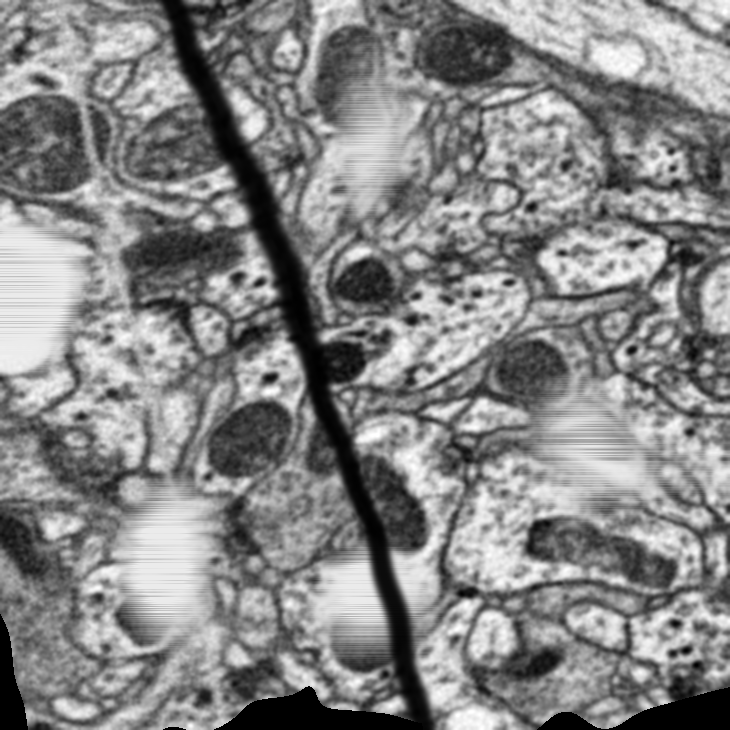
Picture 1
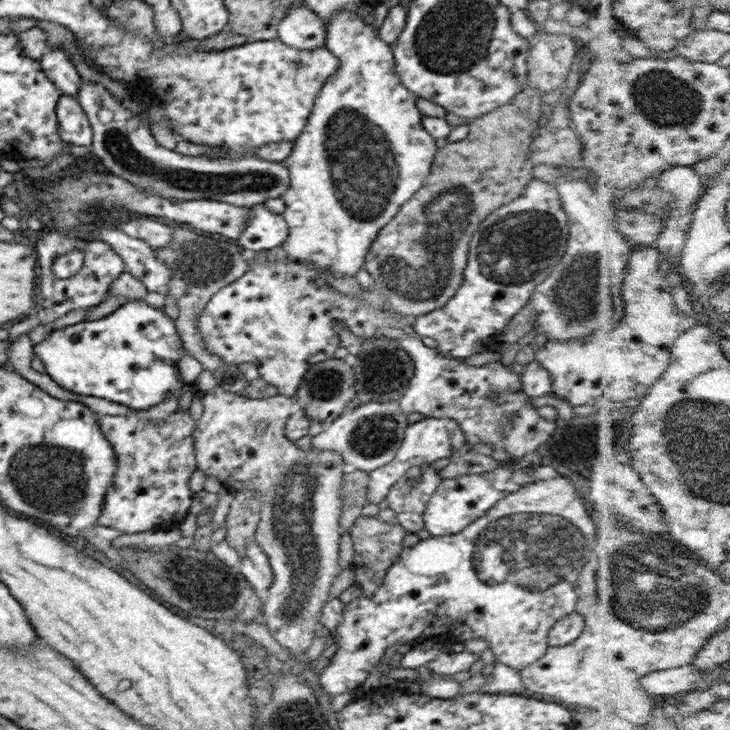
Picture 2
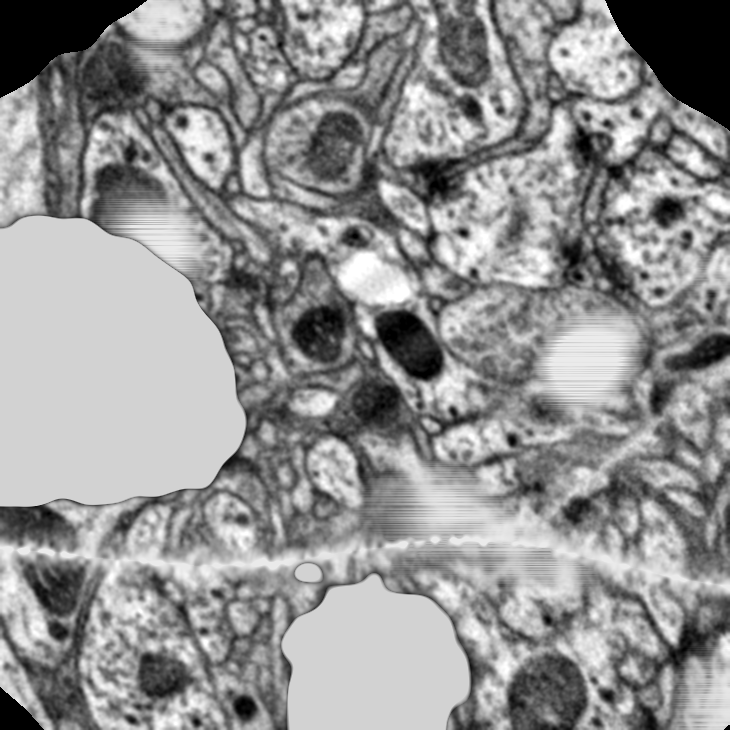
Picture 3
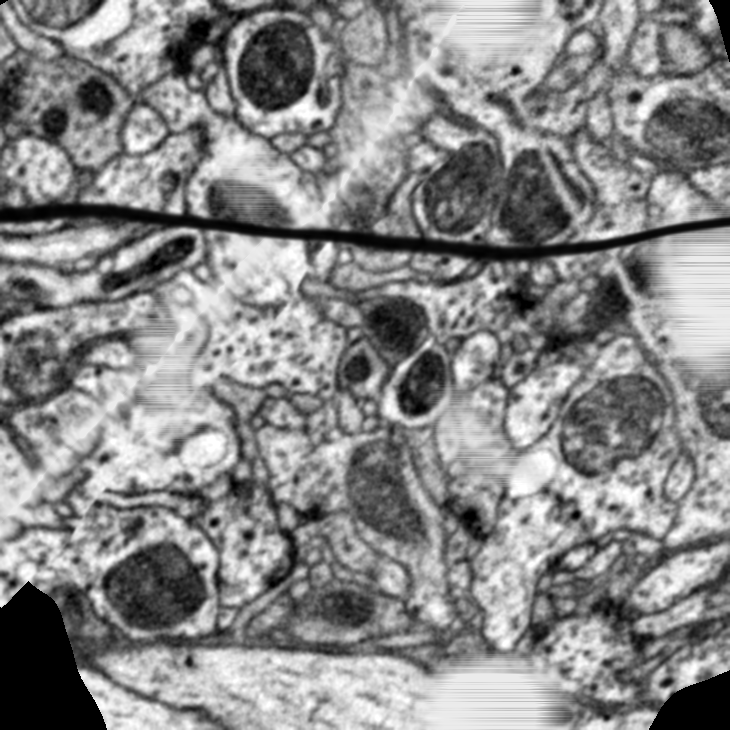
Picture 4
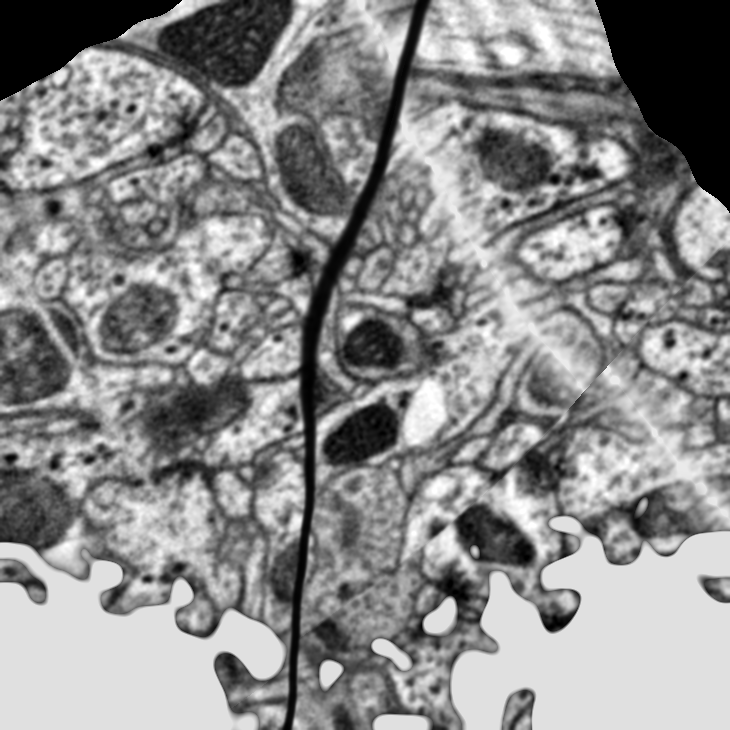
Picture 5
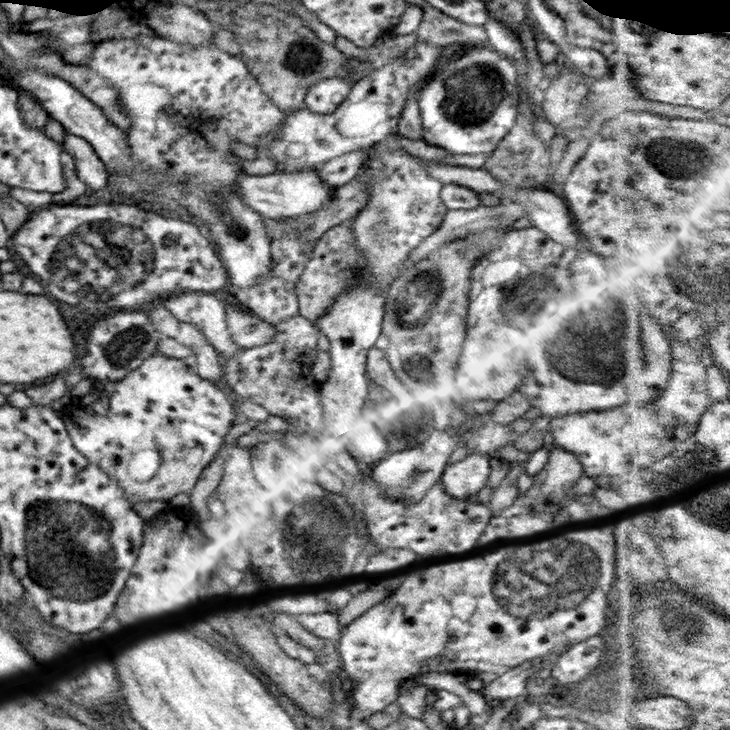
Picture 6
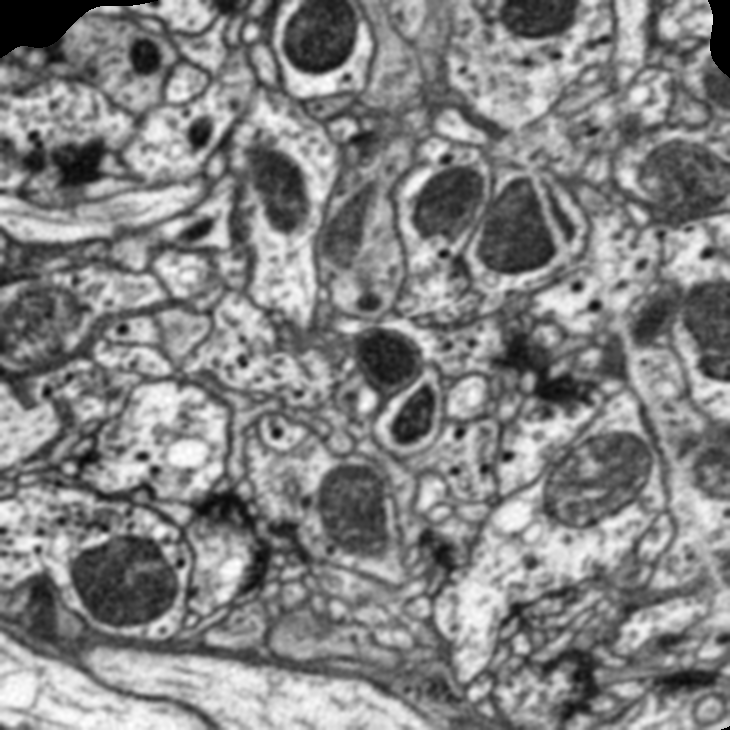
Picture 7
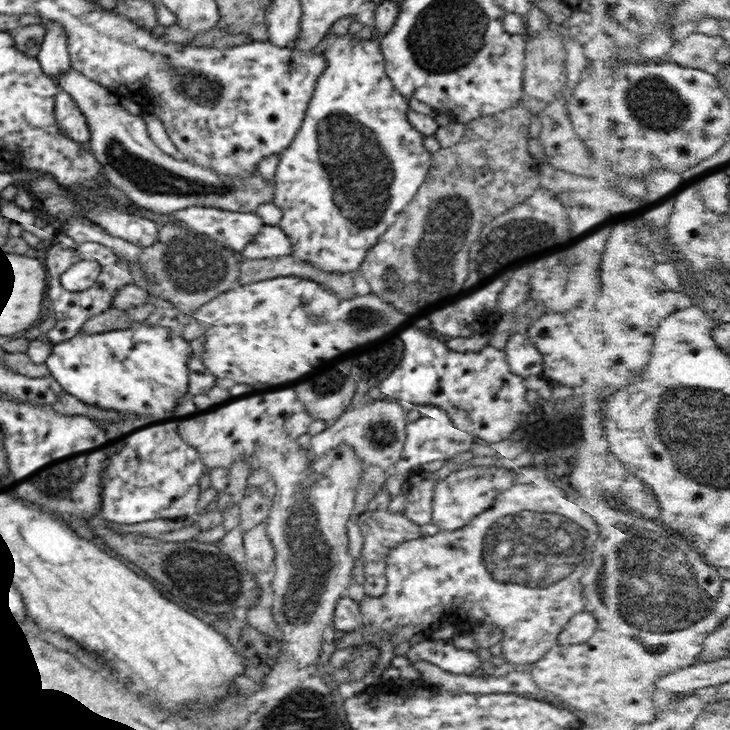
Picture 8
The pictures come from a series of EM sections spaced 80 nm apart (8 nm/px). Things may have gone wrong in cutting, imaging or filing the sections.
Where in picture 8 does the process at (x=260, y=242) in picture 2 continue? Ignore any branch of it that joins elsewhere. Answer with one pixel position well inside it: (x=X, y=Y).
(x=272, y=242)

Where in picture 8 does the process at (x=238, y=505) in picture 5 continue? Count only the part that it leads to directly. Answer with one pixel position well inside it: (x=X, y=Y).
(x=524, y=361)

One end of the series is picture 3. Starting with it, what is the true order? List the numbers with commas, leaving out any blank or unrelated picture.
3, 5, 1, 8, 2, 4, 7, 6

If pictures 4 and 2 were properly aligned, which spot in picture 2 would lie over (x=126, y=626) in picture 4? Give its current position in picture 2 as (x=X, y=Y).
(x=6, y=498)

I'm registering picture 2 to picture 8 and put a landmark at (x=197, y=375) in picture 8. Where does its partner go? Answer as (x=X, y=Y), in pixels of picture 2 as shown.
(x=182, y=358)

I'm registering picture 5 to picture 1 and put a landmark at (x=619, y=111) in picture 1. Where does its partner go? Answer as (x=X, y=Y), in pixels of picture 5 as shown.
(x=526, y=94)

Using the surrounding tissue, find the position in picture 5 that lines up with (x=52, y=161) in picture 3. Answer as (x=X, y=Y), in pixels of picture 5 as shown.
(x=576, y=93)

